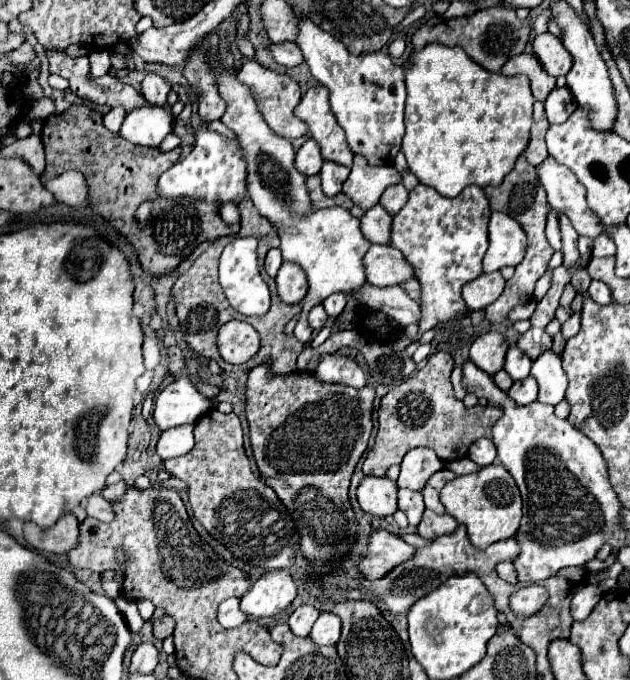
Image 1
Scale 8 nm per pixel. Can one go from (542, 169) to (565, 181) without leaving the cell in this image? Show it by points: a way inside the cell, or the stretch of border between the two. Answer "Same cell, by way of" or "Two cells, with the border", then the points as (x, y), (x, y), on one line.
Same cell, by way of (553, 178)

